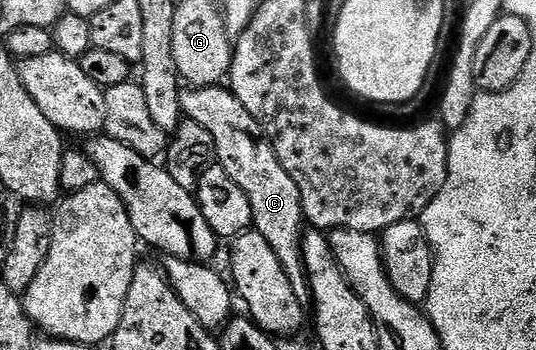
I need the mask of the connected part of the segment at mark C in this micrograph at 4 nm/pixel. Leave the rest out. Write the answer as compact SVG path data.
M215 86L213 88L191 88L187 87L182 93L182 115L192 122L200 122L208 134L212 134L214 139L214 154L217 163L248 194L248 206L252 206L252 228L253 231L264 234L268 246L276 253L276 258L280 258L280 266L284 266L284 274L288 274L288 282L292 282L292 290L296 290L296 298L306 302L310 300L310 283L306 281L306 267L302 261L302 233L304 231L304 217L302 215L302 199L300 190L296 182L292 182L292 174L280 166L280 158L276 158L274 147L270 144L270 139L266 137L266 131L244 110L244 105L240 103L240 98L236 98L234 93L226 86Z

